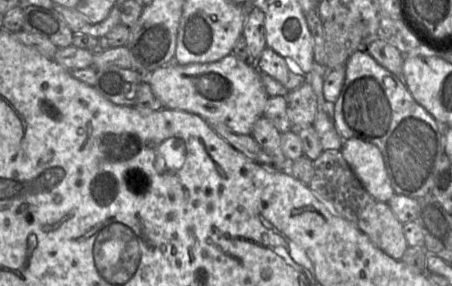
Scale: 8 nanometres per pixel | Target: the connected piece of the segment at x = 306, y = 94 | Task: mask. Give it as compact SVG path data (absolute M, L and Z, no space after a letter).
M306 81L298 89L289 91L287 114L293 129L313 125L319 105L312 86Z

